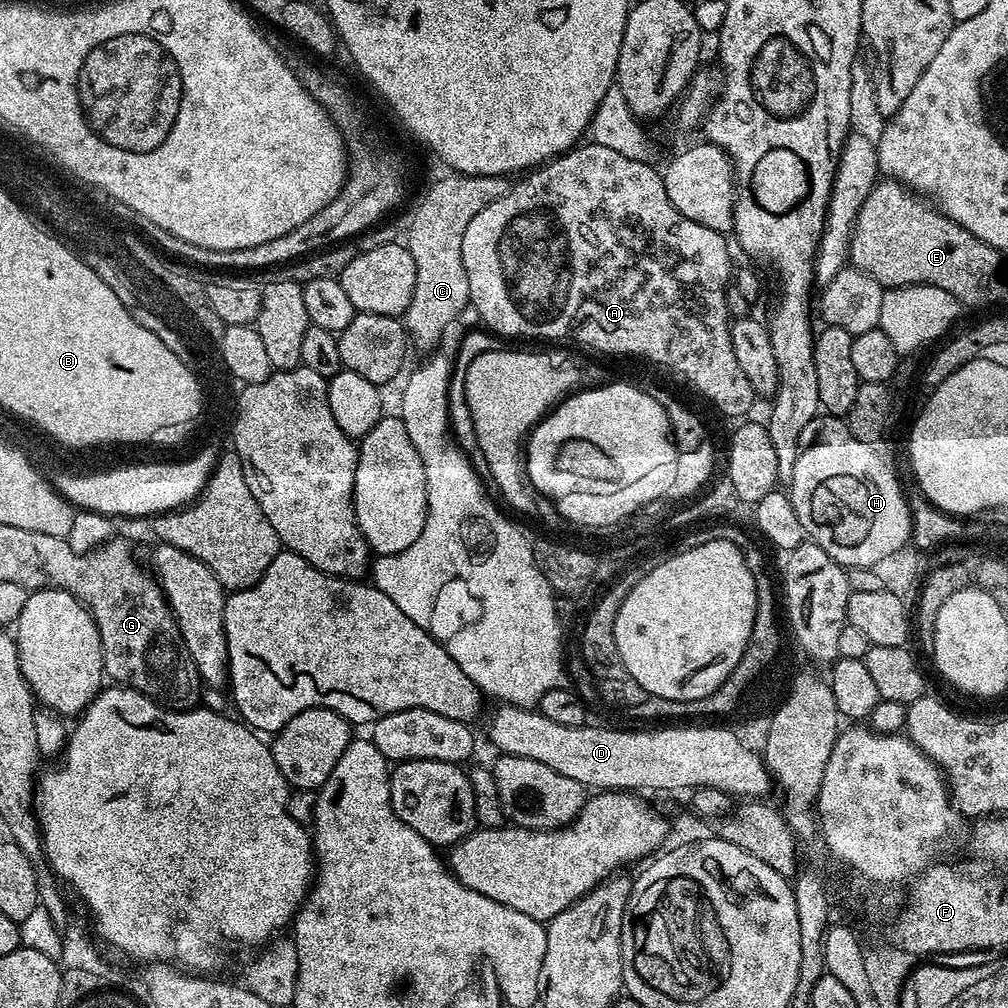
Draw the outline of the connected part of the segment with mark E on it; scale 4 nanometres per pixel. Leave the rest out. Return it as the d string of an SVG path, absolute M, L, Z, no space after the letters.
M881 179L862 202L848 244L848 260L851 267L870 274L886 290L929 284L946 290L957 304L972 308L1004 296L1000 253L897 180Z

